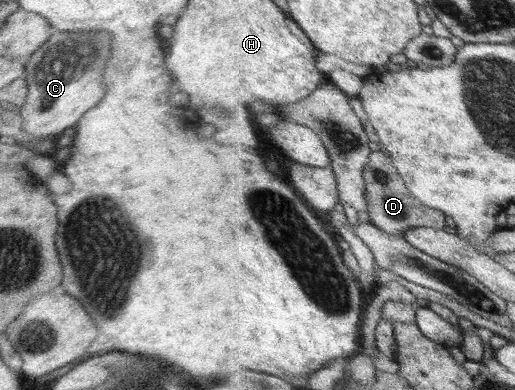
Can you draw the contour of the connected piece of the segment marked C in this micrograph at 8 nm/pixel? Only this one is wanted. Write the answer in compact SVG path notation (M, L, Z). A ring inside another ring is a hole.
M56 31L29 55L23 65L27 95L17 114L22 121L22 132L40 138L58 137L98 103L104 95L100 75L102 63L108 57L109 41L109 35L99 31Z

